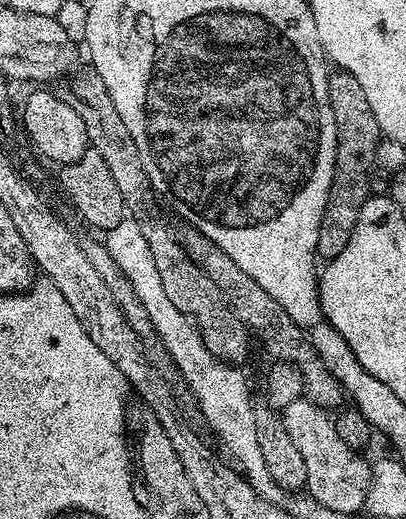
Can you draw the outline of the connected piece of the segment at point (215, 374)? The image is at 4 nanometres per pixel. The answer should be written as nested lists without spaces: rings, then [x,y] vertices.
[[[123,219],[116,227],[105,230],[104,244],[112,259],[120,267],[120,271],[132,283],[144,311],[148,311],[148,319],[152,323],[157,340],[162,340],[168,356],[174,360],[176,368],[182,372],[188,388],[194,392],[198,400],[198,409],[204,420],[210,424],[210,429],[226,444],[226,449],[232,456],[238,457],[236,465],[241,474],[250,482],[251,487],[267,501],[281,502],[284,490],[268,475],[268,467],[262,462],[258,428],[254,418],[255,402],[250,401],[250,389],[246,386],[246,377],[241,368],[235,367],[229,361],[221,361],[198,335],[190,318],[176,311],[176,303],[164,295],[164,287],[160,283],[160,271],[156,271],[156,263],[152,263],[152,253],[148,251],[148,239],[144,239],[141,224],[137,220]]]

